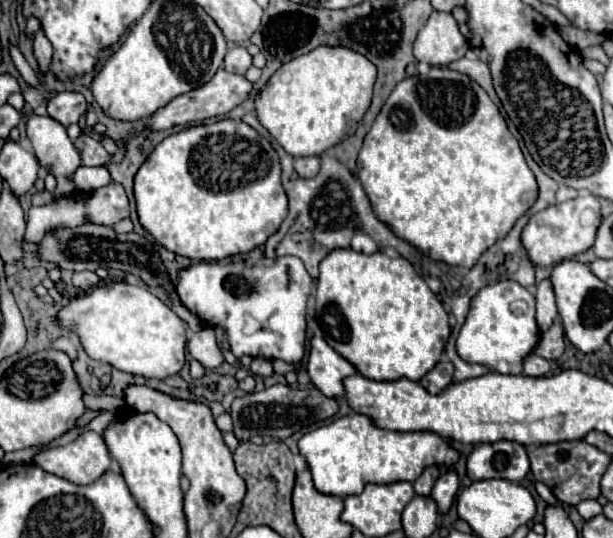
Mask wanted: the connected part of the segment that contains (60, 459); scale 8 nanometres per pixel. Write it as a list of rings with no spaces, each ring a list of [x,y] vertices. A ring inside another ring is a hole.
[[[87,431],[81,433],[73,443],[39,453],[37,465],[75,485],[89,485],[109,471],[111,457],[103,437]]]

